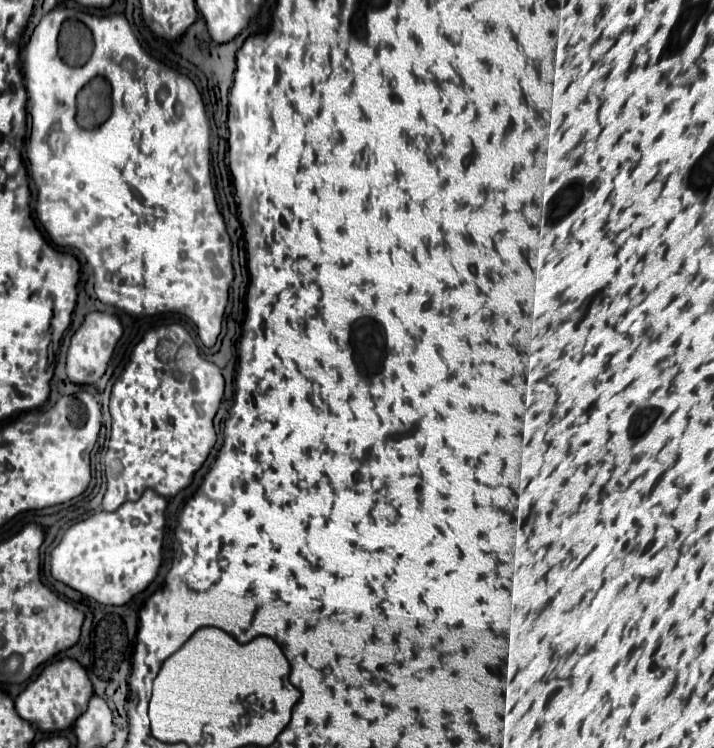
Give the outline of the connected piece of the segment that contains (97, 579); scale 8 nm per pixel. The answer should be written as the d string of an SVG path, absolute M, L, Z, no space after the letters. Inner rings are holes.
M146 490L140 500L126 502L116 512L98 512L76 522L52 550L52 576L104 606L130 602L156 578L162 566L164 512L166 498L154 490Z

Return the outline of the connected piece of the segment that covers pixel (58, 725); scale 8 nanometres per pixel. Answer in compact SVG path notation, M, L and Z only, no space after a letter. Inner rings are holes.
M62 658L54 664L48 664L42 674L16 698L16 712L22 720L30 722L42 732L62 732L74 726L78 714L86 710L86 702L92 698L92 694L92 682L86 670L76 660Z

